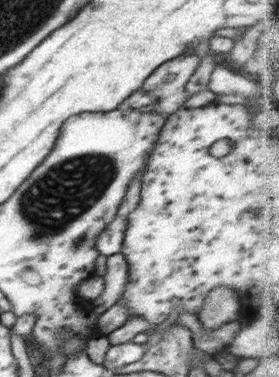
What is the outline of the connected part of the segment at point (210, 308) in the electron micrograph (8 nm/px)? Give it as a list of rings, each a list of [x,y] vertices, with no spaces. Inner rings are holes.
[[[217,288],[205,297],[199,312],[199,321],[205,329],[219,330],[225,324],[238,320],[241,312],[237,294],[227,288]]]

